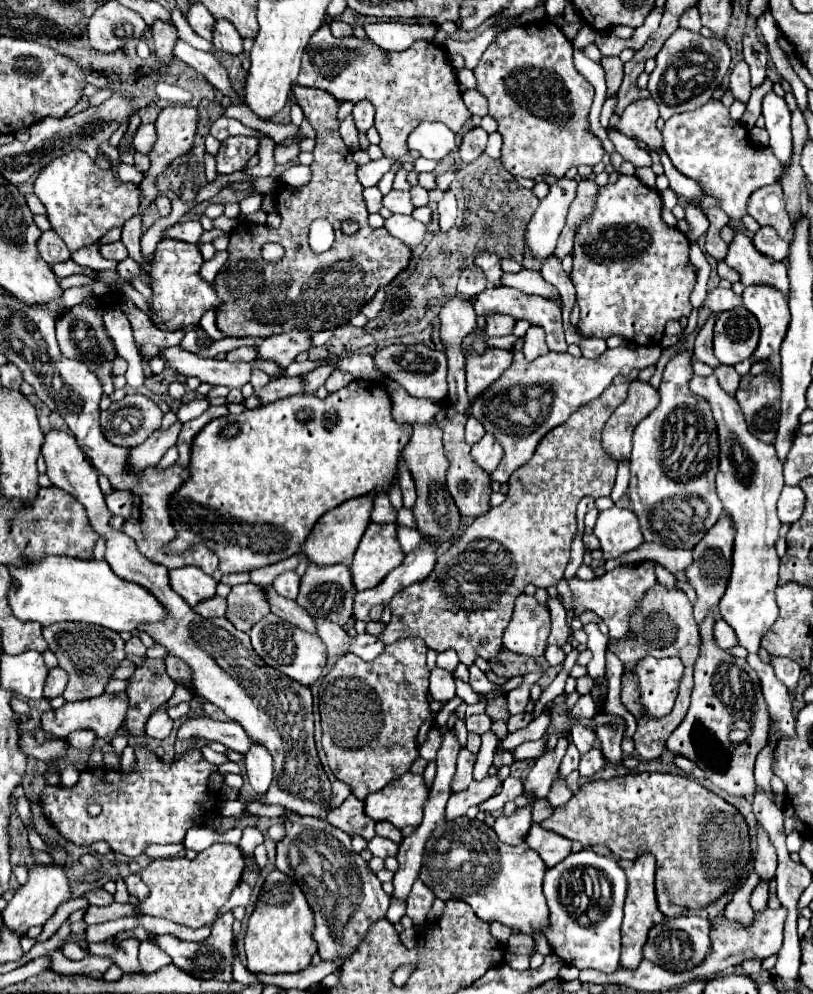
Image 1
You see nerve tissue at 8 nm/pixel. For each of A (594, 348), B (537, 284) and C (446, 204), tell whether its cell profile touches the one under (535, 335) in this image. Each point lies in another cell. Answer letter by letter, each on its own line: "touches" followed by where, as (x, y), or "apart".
A: apart
B: apart
C: apart

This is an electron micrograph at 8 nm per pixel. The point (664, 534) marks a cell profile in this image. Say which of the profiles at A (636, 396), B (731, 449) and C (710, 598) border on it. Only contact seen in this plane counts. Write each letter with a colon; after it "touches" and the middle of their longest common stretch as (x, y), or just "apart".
A: touches (641, 420)
B: touches (718, 439)
C: touches (708, 530)

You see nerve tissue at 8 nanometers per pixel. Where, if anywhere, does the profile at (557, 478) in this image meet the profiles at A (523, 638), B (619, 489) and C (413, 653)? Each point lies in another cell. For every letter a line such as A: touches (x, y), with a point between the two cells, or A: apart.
A: touches (509, 619)
B: touches (615, 477)
C: touches (411, 636)

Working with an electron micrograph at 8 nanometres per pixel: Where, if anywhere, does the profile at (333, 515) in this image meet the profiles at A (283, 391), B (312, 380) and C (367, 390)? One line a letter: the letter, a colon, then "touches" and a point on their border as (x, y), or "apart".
A: apart
B: apart
C: touches (329, 510)

